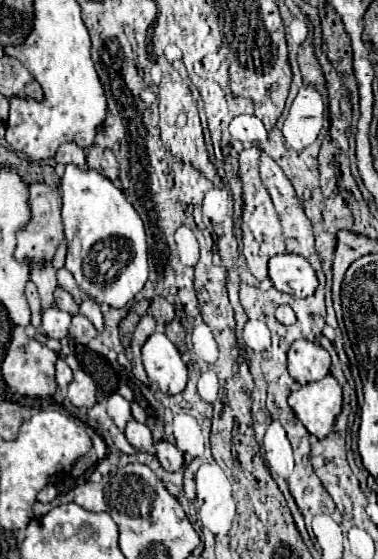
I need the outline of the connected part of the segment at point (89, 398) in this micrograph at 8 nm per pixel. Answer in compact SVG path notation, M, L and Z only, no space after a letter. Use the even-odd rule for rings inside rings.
M74 371L74 379L68 387L68 399L74 407L94 407L96 405L96 385L92 383L92 377L88 373Z

